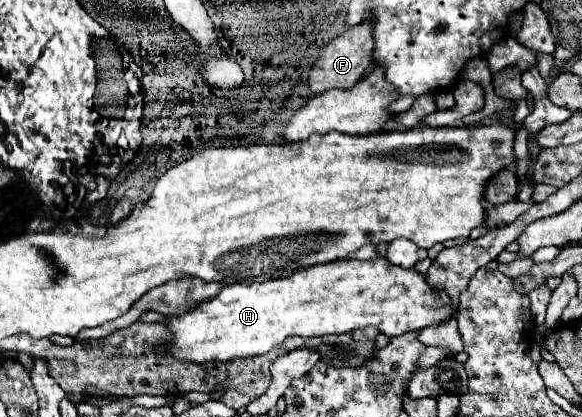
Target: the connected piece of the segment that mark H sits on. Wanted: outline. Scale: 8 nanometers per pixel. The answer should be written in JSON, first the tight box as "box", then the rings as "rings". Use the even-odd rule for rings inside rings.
{"box":[158,258,456,362],"rings":[[[386,258],[376,260],[336,260],[322,266],[302,268],[292,276],[268,280],[262,284],[232,284],[224,286],[220,294],[208,302],[200,302],[192,312],[170,316],[168,328],[174,334],[170,344],[158,346],[160,352],[170,350],[174,358],[190,362],[208,362],[208,360],[232,360],[248,358],[256,354],[266,354],[272,346],[282,344],[288,336],[326,336],[326,334],[344,334],[356,328],[374,326],[378,332],[388,338],[400,336],[412,330],[422,330],[426,326],[444,324],[456,316],[452,300],[442,292],[428,286],[426,276],[416,268],[404,270],[390,264]]]}

